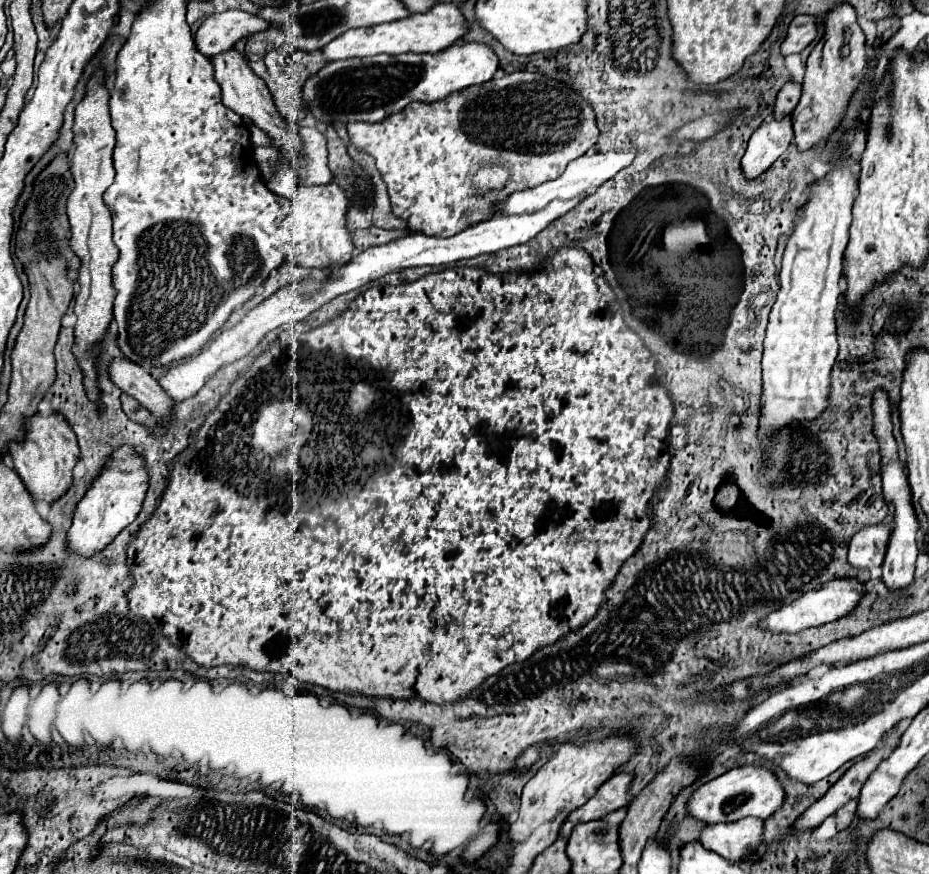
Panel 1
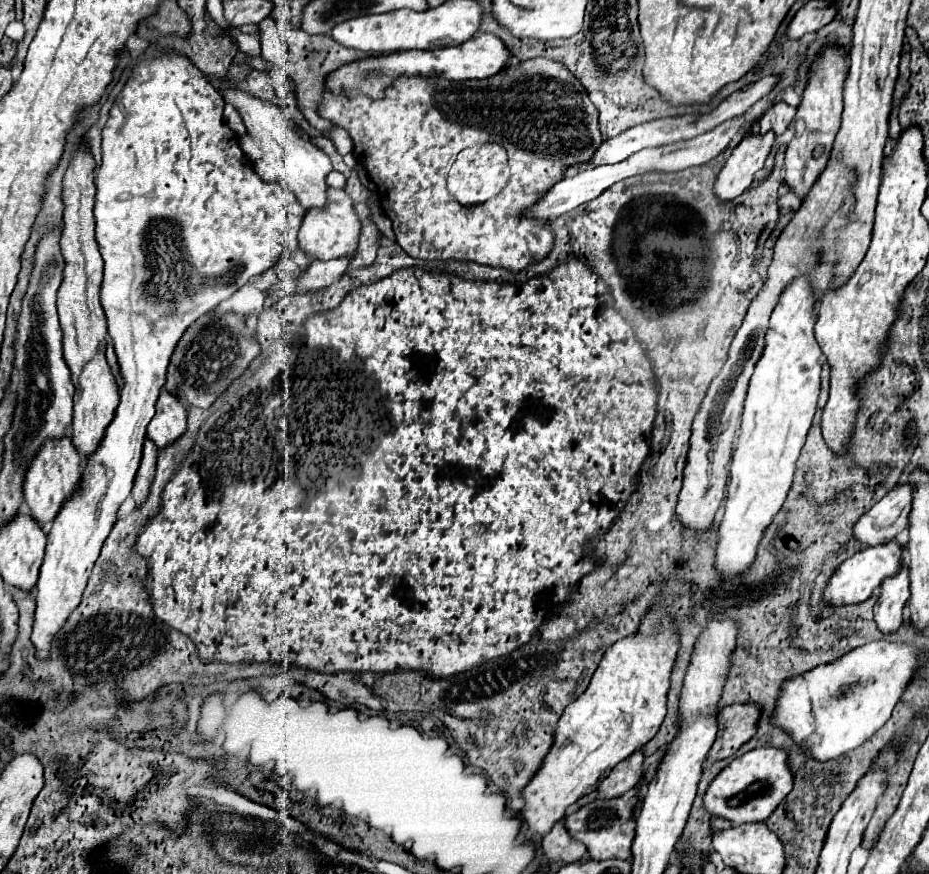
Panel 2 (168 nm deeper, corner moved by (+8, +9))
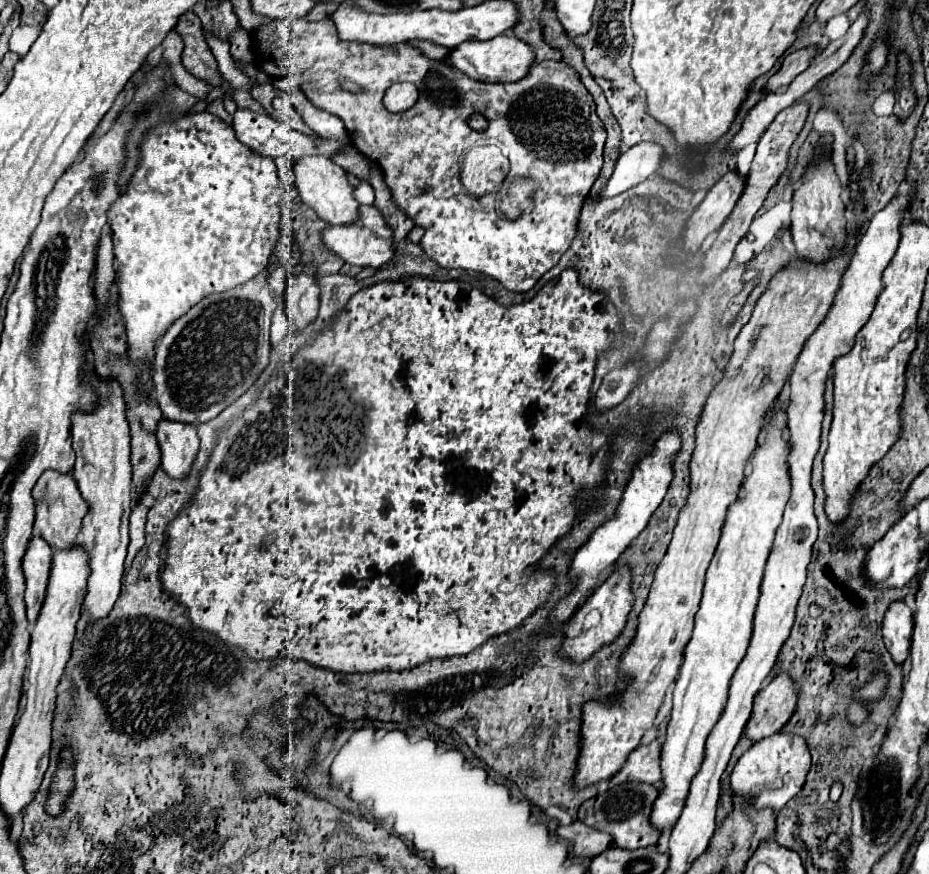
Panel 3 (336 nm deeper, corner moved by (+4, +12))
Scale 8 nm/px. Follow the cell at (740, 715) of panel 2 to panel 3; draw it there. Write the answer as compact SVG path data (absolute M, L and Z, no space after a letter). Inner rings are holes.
M779 674L755 696L753 714L745 728L753 742L779 732L797 706L797 686L789 674Z

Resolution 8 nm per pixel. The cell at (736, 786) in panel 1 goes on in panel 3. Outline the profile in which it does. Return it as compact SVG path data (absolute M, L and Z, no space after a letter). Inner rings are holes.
M777 732L755 742L737 762L731 774L731 790L743 794L755 808L773 808L779 812L805 784L805 776L811 768L811 754L807 742L793 734Z

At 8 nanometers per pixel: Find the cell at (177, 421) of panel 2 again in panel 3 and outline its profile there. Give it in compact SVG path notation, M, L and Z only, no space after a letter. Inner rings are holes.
M161 420L157 428L161 448L161 468L171 478L185 478L199 452L199 436L195 426Z

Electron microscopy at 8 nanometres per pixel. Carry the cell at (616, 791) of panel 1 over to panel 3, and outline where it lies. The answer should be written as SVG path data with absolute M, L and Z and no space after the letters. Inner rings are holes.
M653 740L647 746L639 746L625 762L625 766L619 770L619 774L613 776L613 786L629 780L641 780L653 786L661 784L661 744Z

